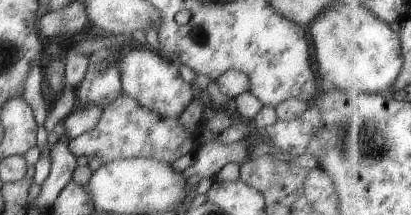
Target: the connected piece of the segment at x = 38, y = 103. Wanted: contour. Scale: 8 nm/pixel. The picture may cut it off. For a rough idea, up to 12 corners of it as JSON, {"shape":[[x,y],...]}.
{"shape":[[34,62],[24,84],[36,124],[48,118],[44,98],[45,76],[41,62]]}

